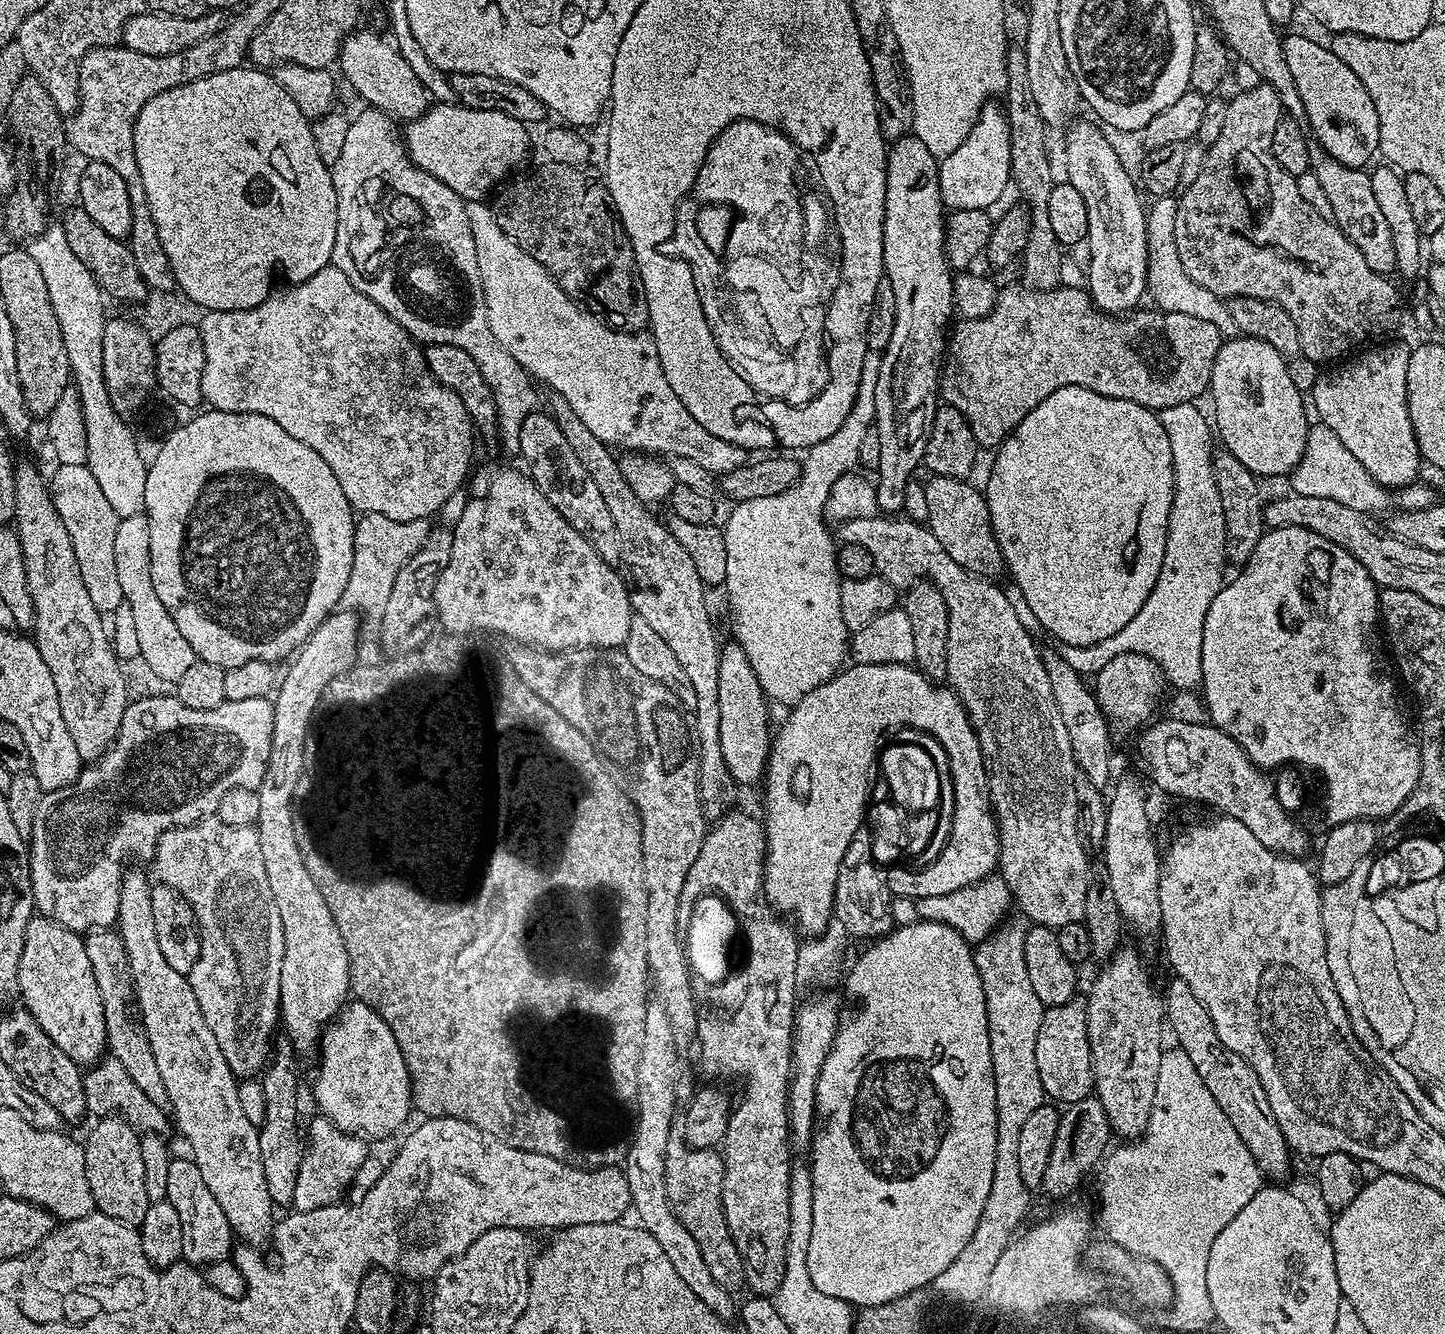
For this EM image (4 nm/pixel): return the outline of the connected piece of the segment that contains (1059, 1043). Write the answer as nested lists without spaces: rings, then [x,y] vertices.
[[[1073,998],[1058,1007],[1045,1009],[1038,1030],[1035,1057],[1045,1095],[1055,1103],[1067,1106],[1093,1093],[1095,1080],[1090,1054],[1088,1010],[1081,999]]]

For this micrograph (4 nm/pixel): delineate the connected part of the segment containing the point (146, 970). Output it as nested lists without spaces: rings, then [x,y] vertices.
[[[129,867],[125,871],[124,878],[120,883],[120,893],[118,894],[118,918],[116,924],[121,940],[124,942],[124,950],[128,954],[128,968],[130,975],[130,988],[134,993],[134,1004],[140,1007],[138,1011],[138,1019],[148,1036],[148,1045],[150,1050],[154,1050],[154,1062],[158,1062],[158,1074],[162,1074],[162,1086],[166,1086],[166,1094],[168,1095],[167,1107],[170,1109],[171,1115],[174,1117],[174,1124],[180,1127],[180,1132],[184,1135],[186,1143],[192,1147],[190,1152],[191,1159],[195,1160],[198,1170],[202,1170],[202,1179],[206,1181],[206,1186],[210,1190],[210,1194],[214,1194],[214,1198],[218,1198],[218,1206],[222,1206],[222,1211],[226,1214],[226,1218],[230,1222],[233,1233],[237,1237],[240,1236],[245,1245],[261,1246],[269,1243],[272,1230],[274,1227],[274,1205],[270,1198],[270,1190],[266,1190],[266,1174],[262,1170],[262,1158],[260,1157],[260,1147],[258,1146],[258,1138],[260,1137],[260,1129],[254,1122],[250,1122],[250,1118],[246,1118],[246,1110],[242,1110],[242,1098],[238,1098],[238,1090],[240,1085],[238,1078],[230,1070],[230,1066],[226,1062],[226,1057],[222,1054],[222,1049],[218,1046],[218,1038],[214,1038],[214,1030],[210,1030],[210,1026],[206,1026],[206,1018],[202,1014],[202,1006],[198,1006],[198,998],[194,998],[194,990],[190,986],[187,975],[178,970],[174,970],[174,966],[170,966],[170,962],[166,962],[166,957],[162,955],[162,946],[158,946],[158,926],[154,926],[154,902],[157,897],[152,895],[153,881],[148,880],[148,876],[140,868]]]

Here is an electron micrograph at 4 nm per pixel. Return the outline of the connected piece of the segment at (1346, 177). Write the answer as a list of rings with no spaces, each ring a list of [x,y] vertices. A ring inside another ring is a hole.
[[[1309,143],[1310,162],[1315,171],[1318,183],[1321,184],[1326,198],[1330,201],[1331,219],[1358,246],[1362,258],[1366,258],[1370,270],[1392,274],[1397,271],[1395,264],[1394,243],[1390,228],[1382,215],[1381,207],[1374,198],[1371,178],[1364,168],[1351,168],[1337,160],[1330,160],[1321,144]]]

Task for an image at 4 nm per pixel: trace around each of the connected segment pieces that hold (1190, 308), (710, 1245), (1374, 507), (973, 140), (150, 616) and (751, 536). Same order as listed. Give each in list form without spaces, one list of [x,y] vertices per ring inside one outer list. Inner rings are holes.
[[[1175,195],[1158,196],[1151,201],[1147,209],[1148,214],[1148,286],[1150,296],[1156,299],[1155,307],[1166,312],[1181,312],[1190,314],[1194,318],[1202,318],[1206,322],[1214,322],[1222,334],[1228,334],[1231,328],[1235,329],[1238,324],[1237,317],[1232,317],[1232,312],[1227,308],[1225,301],[1219,296],[1210,294],[1202,286],[1198,286],[1182,270],[1182,258],[1178,258],[1178,246],[1174,242],[1174,222],[1176,221],[1176,205],[1178,203]]]
[[[672,1138],[665,1150],[666,1194],[669,1206],[674,1214],[690,1230],[698,1247],[702,1250],[703,1261],[710,1270],[711,1278],[720,1286],[735,1289],[741,1279],[744,1263],[738,1246],[726,1226],[724,1206],[722,1204],[722,1186],[724,1182],[724,1157],[711,1148],[697,1148],[684,1143],[683,1139]]]
[[[1319,422],[1309,427],[1304,453],[1290,473],[1291,480],[1290,488],[1293,493],[1307,497],[1330,498],[1331,501],[1342,502],[1353,510],[1381,514],[1380,512],[1387,513],[1393,507],[1393,493],[1377,484],[1366,466],[1362,466],[1362,462],[1358,462],[1358,458],[1354,458],[1354,454],[1346,450],[1346,446],[1342,446],[1342,438],[1338,438],[1334,430]]]
[[[989,102],[980,110],[980,118],[976,121],[970,134],[960,145],[951,149],[948,157],[939,161],[940,193],[945,209],[948,210],[992,210],[992,207],[1010,188],[1012,179],[1012,159],[1010,158],[1010,142],[1012,141],[1012,125],[1003,107],[996,102]]]
[[[144,512],[133,516],[121,516],[118,531],[114,537],[114,562],[118,562],[118,582],[122,582],[124,599],[134,614],[134,630],[138,630],[138,647],[140,655],[152,670],[161,678],[176,681],[190,670],[196,661],[194,650],[186,638],[182,638],[182,630],[174,626],[174,618],[162,606],[162,598],[154,594],[154,586],[150,582],[150,522]]]
[[[866,370],[859,382],[854,406],[842,426],[803,453],[802,471],[793,488],[782,490],[782,494],[770,494],[770,498],[750,498],[733,503],[728,521],[722,524],[726,542],[726,578],[722,588],[728,591],[739,651],[746,654],[765,697],[785,706],[797,704],[803,696],[810,694],[810,690],[822,686],[841,671],[846,664],[844,655],[847,657],[850,652],[850,633],[846,622],[842,622],[840,605],[842,577],[836,565],[838,544],[834,536],[832,541],[824,525],[825,508],[834,482],[859,465],[859,447],[875,425],[876,386],[875,375]]]

